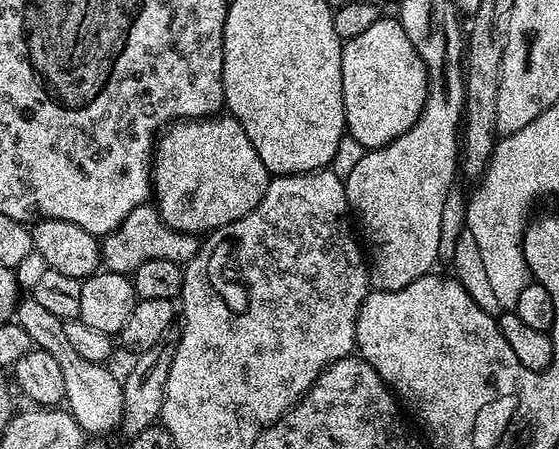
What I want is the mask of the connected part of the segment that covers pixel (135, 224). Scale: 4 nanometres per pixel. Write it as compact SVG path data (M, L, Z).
M151 203L138 206L126 214L122 226L118 226L109 236L103 237L100 246L100 259L103 267L110 272L123 272L130 274L142 266L150 258L166 258L166 262L174 262L178 265L185 265L194 258L199 250L201 241L193 233L179 232L170 226L160 217Z

